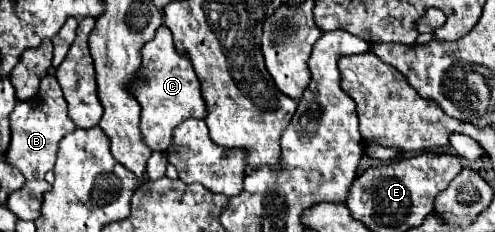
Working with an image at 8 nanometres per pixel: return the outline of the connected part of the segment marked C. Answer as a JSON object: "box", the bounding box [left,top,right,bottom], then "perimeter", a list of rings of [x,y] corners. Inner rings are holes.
{"box":[128,25,206,153],"perimeter":[[[164,25],[158,29],[156,37],[152,41],[146,41],[142,47],[142,65],[138,71],[138,77],[128,87],[130,95],[140,103],[142,107],[142,119],[140,129],[144,135],[146,145],[152,151],[164,153],[170,147],[172,131],[178,127],[184,119],[206,117],[206,103],[200,97],[200,81],[186,57],[178,55],[172,43],[172,33]]]}

